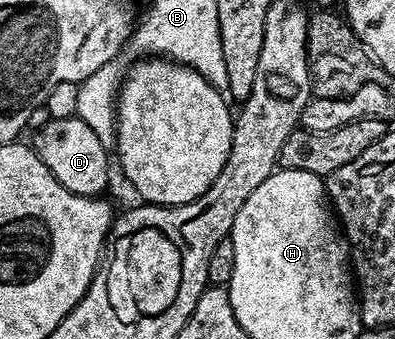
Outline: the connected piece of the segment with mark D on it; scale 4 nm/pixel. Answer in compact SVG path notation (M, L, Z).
M50 119L42 128L34 130L31 137L31 146L36 151L37 156L43 161L43 165L47 165L47 169L55 177L55 181L59 181L59 185L63 185L63 189L67 189L76 195L92 195L100 196L101 191L109 183L109 159L105 156L106 146L101 144L99 139L95 137L95 133L88 127L82 119Z

